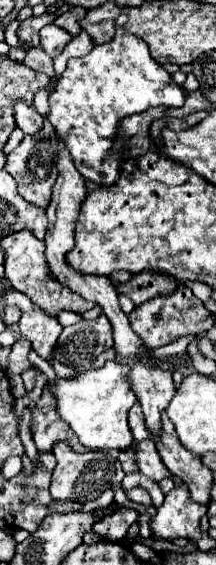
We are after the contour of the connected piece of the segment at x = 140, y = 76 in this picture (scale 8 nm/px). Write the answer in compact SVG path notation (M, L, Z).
M118 28L116 36L100 46L94 46L90 54L68 60L64 74L58 78L58 86L50 94L50 122L56 132L66 140L76 170L84 180L112 186L118 180L124 152L114 152L114 140L118 124L124 116L140 114L150 106L182 108L186 100L184 90L172 80L172 76L150 56L144 40Z

